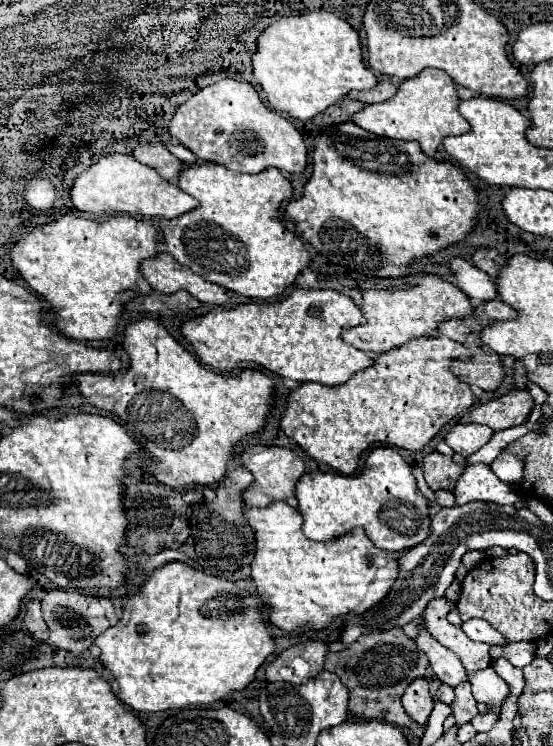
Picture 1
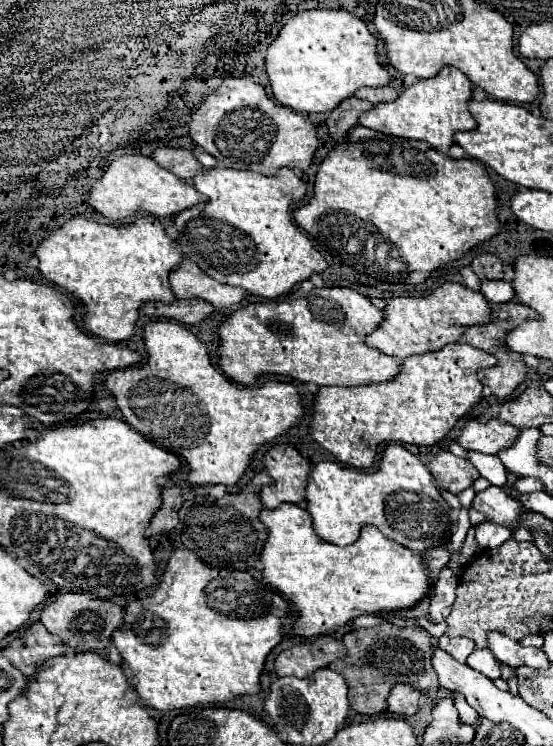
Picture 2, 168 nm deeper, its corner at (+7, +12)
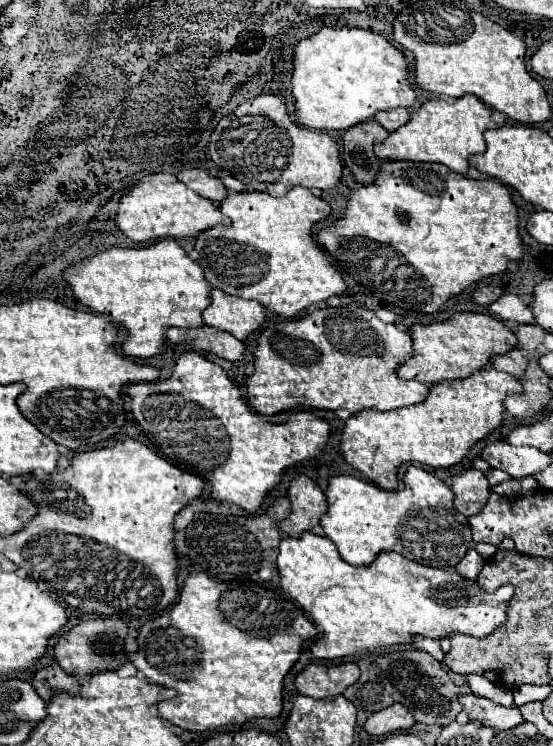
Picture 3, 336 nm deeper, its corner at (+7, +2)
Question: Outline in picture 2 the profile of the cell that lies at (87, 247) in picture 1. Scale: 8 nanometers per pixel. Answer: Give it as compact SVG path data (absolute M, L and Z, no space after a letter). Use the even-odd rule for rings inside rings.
M140 216L130 224L124 226L112 226L112 224L98 224L88 218L70 218L62 228L54 230L48 238L44 238L36 250L38 258L38 270L40 274L56 284L58 288L70 292L80 300L84 306L84 328L100 338L118 342L124 338L130 338L134 334L134 322L138 320L138 308L146 300L158 300L158 302L172 302L174 294L168 284L168 272L176 268L182 260L182 254L170 244L170 238L164 232L164 226L154 216Z

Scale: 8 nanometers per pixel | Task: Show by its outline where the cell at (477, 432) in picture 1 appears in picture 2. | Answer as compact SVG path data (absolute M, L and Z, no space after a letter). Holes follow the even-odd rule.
M470 418L462 426L456 438L456 444L460 444L464 450L478 450L482 454L494 454L502 450L504 446L510 446L516 434L518 434L518 428L504 424L502 420L478 422Z

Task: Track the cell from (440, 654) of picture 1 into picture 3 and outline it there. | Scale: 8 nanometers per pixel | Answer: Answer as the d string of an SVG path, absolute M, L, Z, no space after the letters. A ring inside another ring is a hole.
M474 694L460 696L460 704L464 706L464 712L470 716L470 720L478 720L484 726L490 726L494 730L508 730L518 724L522 724L522 714L516 706L500 706L492 700L478 698Z

